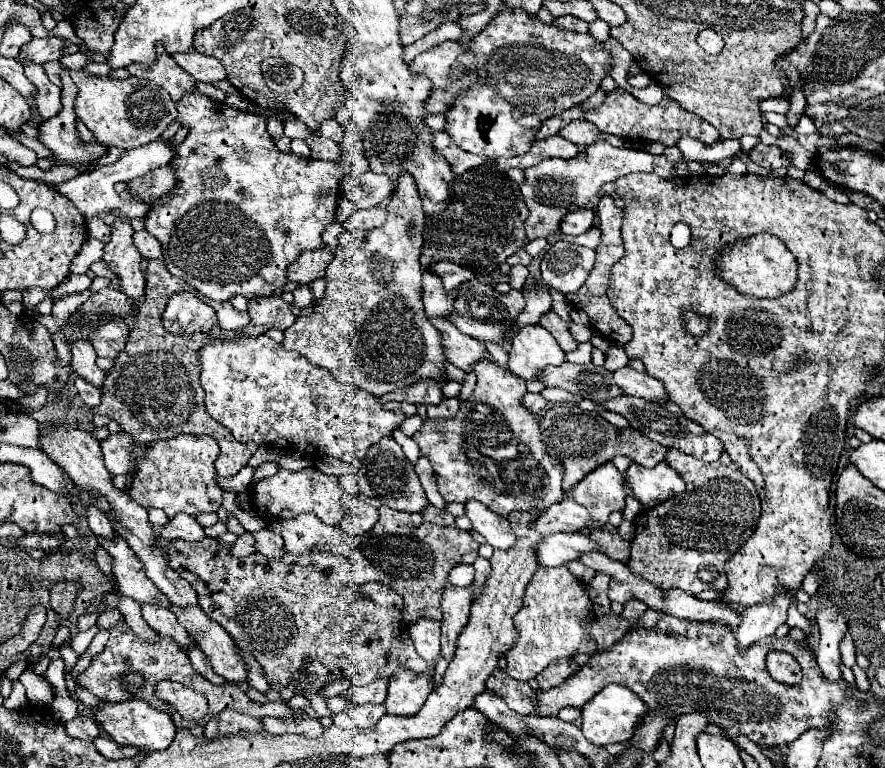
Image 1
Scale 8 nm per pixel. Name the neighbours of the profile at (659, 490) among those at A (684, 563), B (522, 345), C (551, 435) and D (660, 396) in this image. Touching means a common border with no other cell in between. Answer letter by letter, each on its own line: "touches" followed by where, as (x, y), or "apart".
A: touches (672, 495)
B: apart
C: touches (647, 465)
D: apart

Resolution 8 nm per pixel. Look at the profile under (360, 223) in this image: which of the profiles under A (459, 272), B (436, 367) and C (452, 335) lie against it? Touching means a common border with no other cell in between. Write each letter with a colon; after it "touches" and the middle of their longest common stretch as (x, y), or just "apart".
A: apart
B: touches (374, 227)
C: apart

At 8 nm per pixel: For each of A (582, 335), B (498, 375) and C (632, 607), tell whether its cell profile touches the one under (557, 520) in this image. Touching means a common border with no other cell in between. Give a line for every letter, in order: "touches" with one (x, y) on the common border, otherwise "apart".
A: apart
B: touches (553, 503)
C: apart

